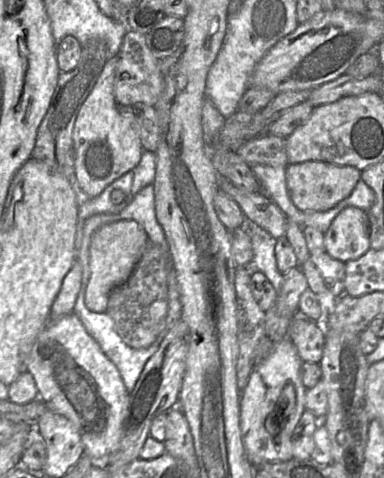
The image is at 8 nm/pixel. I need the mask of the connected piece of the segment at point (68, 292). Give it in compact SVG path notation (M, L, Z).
M75 260L66 274L61 289L51 308L50 321L74 313L74 306L81 287L83 268L79 260Z

